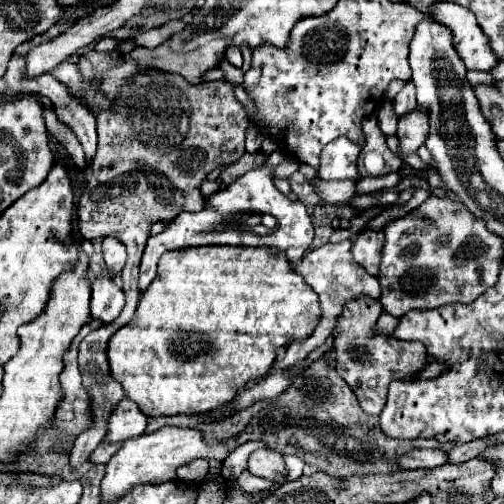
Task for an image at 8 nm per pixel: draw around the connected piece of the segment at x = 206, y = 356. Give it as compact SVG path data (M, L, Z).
M201 246L165 252L159 260L157 278L141 294L133 320L109 340L111 376L149 418L203 414L231 402L239 388L265 376L275 362L277 348L295 338L307 338L319 314L317 294L291 268L285 254L275 248Z

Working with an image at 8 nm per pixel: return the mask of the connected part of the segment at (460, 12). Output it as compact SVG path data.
M437 2L429 14L453 30L453 46L457 46L457 54L461 54L461 60L469 70L487 72L497 64L487 36L479 30L475 14L467 8L453 2Z

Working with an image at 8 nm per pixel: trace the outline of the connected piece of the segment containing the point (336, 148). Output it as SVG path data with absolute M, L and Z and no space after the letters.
M337 138L321 150L319 178L323 180L357 180L357 156L361 148L347 138Z

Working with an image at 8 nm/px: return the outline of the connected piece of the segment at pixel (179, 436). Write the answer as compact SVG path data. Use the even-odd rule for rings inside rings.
M163 426L153 434L143 434L139 438L127 440L119 452L109 460L107 474L101 482L101 494L105 502L113 502L127 490L137 484L163 484L177 480L177 468L203 458L203 432L197 428L179 428L179 426Z

